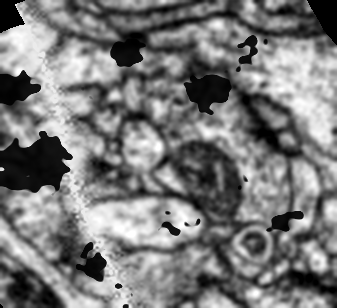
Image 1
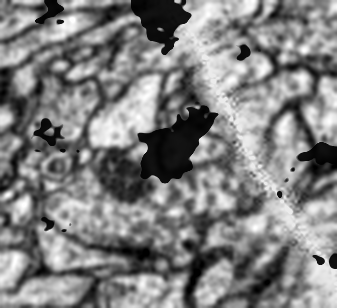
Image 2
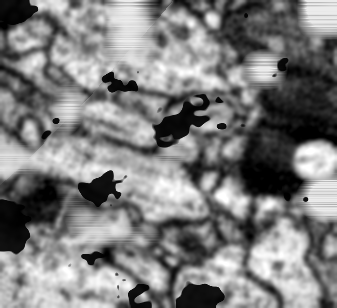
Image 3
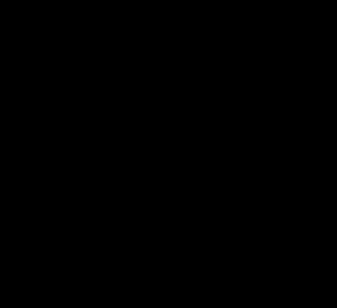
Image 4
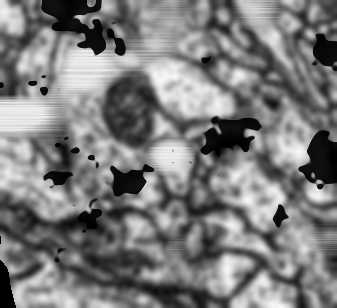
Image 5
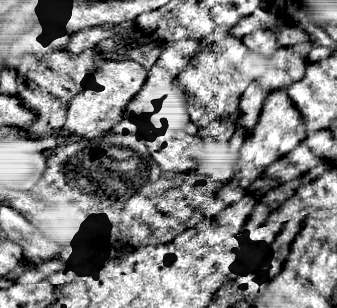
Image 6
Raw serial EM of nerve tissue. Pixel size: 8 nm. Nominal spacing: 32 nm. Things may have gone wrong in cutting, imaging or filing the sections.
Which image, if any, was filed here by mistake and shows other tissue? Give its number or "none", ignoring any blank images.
3

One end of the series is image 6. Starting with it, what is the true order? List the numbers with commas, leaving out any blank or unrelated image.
6, 1, 5, 2

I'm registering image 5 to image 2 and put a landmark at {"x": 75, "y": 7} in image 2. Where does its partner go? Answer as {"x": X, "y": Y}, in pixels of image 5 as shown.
{"x": 282, "y": 30}

